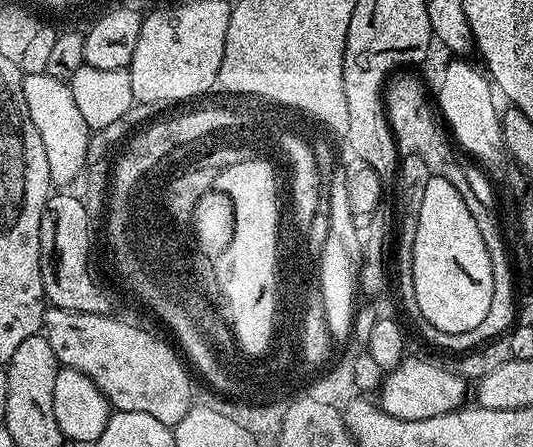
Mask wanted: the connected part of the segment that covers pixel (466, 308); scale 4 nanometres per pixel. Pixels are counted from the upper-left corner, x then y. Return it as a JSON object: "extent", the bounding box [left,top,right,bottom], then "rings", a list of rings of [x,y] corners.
{"extent":[411,179,493,333],"rings":[[[445,179],[436,180],[427,187],[427,198],[423,199],[423,235],[420,244],[411,254],[413,286],[416,294],[418,318],[443,333],[466,333],[473,330],[489,312],[493,299],[493,272],[489,252],[481,241],[477,225],[471,223],[471,215],[461,193]]]}

